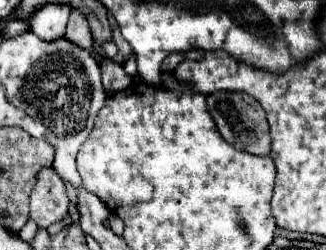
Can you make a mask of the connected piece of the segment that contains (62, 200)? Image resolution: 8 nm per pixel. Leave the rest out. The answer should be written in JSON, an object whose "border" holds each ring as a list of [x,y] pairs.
{"border":[[[42,169],[30,195],[30,219],[34,219],[38,227],[48,227],[68,213],[68,203],[64,181],[54,169]]]}

